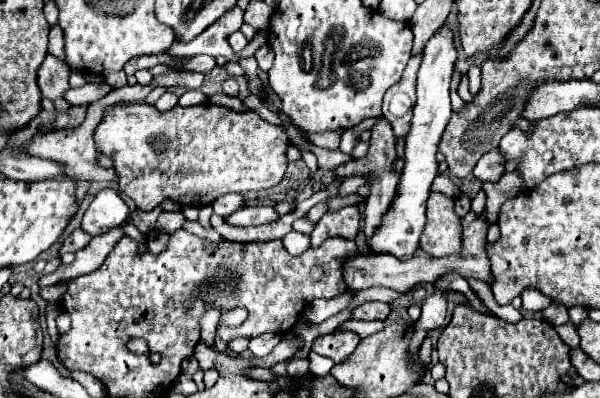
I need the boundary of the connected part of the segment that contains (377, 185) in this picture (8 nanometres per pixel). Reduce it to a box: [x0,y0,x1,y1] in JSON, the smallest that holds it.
[337,120,399,238]

